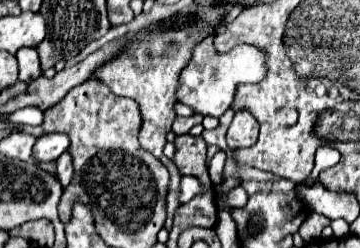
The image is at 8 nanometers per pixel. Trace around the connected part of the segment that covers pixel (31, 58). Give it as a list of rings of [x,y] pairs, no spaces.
[[[19,49],[17,61],[19,61],[19,81],[29,83],[43,73],[39,67],[39,55],[35,49]]]

